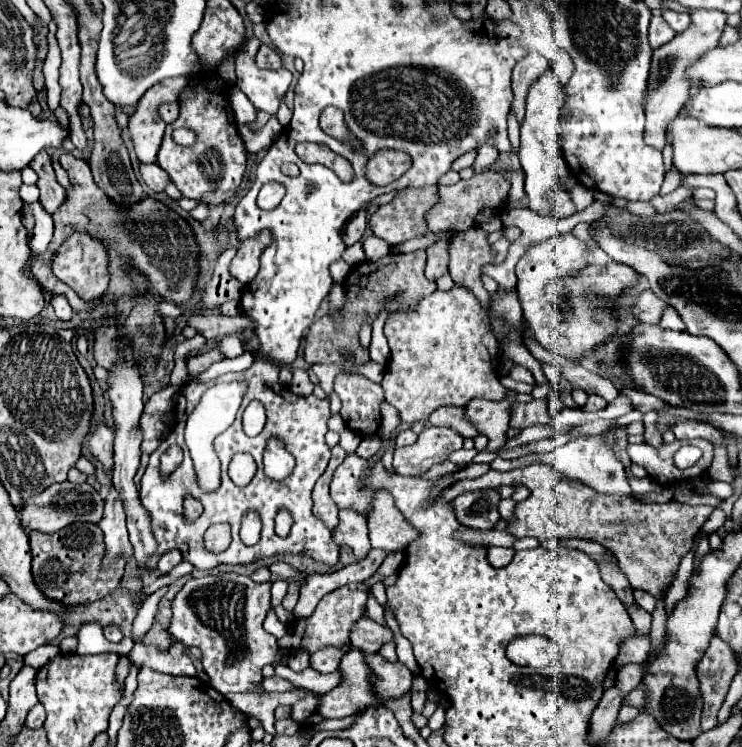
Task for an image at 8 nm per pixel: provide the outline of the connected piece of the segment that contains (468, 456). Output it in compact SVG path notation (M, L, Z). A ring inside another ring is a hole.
M458 449L458 451L454 451L454 455L450 455L450 461L452 463L458 463L458 465L468 465L468 463L472 463L472 459L478 455L478 451L476 449Z

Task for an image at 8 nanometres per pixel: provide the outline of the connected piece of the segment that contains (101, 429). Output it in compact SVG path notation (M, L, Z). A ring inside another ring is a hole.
M98 425L92 435L86 439L88 451L92 453L92 457L104 467L110 469L112 467L112 441L114 441L114 431L106 425Z

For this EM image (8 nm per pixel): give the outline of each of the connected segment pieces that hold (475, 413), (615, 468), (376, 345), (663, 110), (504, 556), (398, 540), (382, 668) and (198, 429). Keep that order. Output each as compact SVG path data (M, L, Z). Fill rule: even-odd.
M508 389L506 397L500 401L486 401L486 399L472 399L466 405L466 419L482 431L490 443L488 451L500 449L506 443L506 431L510 427L510 409L516 403L516 391Z
M598 435L596 437L572 439L564 447L554 449L550 453L530 453L530 455L524 455L524 457L518 457L518 459L496 457L490 463L490 467L498 469L498 471L508 471L508 469L516 469L516 467L526 467L526 465L538 463L538 459L542 459L542 463L550 463L552 467L556 467L568 479L580 481L580 483L584 483L586 487L590 487L590 489L594 489L598 493L604 493L604 495L632 495L632 489L630 489L630 483L628 483L628 477L626 477L626 471L624 471L622 463L614 457L612 451L608 451L608 447L604 445L602 437L598 437Z
M380 315L376 319L376 323L372 325L372 341L370 341L370 359L382 367L386 367L388 363L388 357L390 357L390 349L388 349L388 343L386 343L386 337L382 333L382 327L384 327L384 321L386 321L386 315Z
M698 9L692 13L692 23L686 31L678 33L670 43L654 51L654 63L650 69L650 99L646 99L646 131L644 131L646 145L656 147L660 151L664 149L666 123L678 117L682 103L688 99L690 85L686 83L686 75L684 75L686 63L690 63L690 59L698 59L698 55L706 51L706 39L720 39L724 25L726 25L726 15L722 15L720 11Z
M490 547L490 551L488 551L490 565L494 565L494 567L504 567L506 563L510 563L512 557L514 557L514 553L504 553L504 547Z
M376 493L372 501L372 511L368 517L368 529L370 529L370 543L372 547L394 551L404 549L406 543L410 543L419 533L412 529L402 513L394 507L392 497L388 493Z
M378 653L368 655L366 661L370 663L372 671L376 673L374 685L376 685L376 693L380 697L400 697L404 695L410 685L412 685L412 673L408 671L408 667L400 661L396 663L388 663L384 661Z
M220 383L220 385L212 385L200 399L200 403L196 405L196 409L188 415L186 421L186 445L190 449L194 467L196 467L196 475L198 475L198 483L202 489L206 491L214 491L220 487L220 461L212 449L212 441L226 431L236 417L236 411L242 403L242 395L246 393L246 385L244 383Z

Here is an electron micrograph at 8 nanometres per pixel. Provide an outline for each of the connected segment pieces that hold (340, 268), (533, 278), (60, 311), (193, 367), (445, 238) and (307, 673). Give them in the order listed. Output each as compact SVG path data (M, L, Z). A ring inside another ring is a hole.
M338 261L338 263L332 263L332 265L330 265L330 271L332 271L336 283L342 283L342 279L350 273L350 269L352 269L352 267L350 267L346 261Z
M570 233L532 245L518 261L516 277L516 293L524 309L524 317L530 321L534 337L552 353L568 359L580 359L584 351L604 343L606 337L616 331L612 305L626 287L638 281L632 267L616 263L602 249L586 249L586 245ZM564 287L568 289L568 297L562 293ZM562 303L572 307L572 317L562 315Z
M52 295L52 307L54 307L54 313L56 313L56 317L58 319L62 319L62 321L68 321L72 315L74 315L74 311L72 311L72 307L68 305L68 299L64 297L64 295Z
M216 346L210 350L187 359L189 375L197 375L205 371L211 364L223 360L225 357Z
M440 231L436 233L438 239L426 249L428 261L426 261L426 277L430 281L438 281L444 273L448 273L448 261L450 261L450 245L456 235L456 231Z
M276 665L274 669L276 669L276 675L278 675L278 677L284 677L284 679L288 679L292 685L304 687L304 689L314 691L314 693L326 693L326 691L334 689L336 683L338 683L338 679L340 679L338 671L334 671L334 673L320 673L320 671L312 669L312 667L300 671L300 673L294 673L294 671L292 671L290 667L286 667L286 665Z

